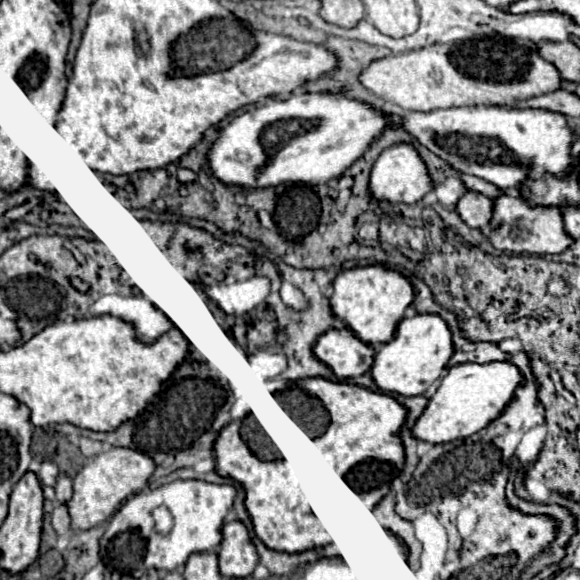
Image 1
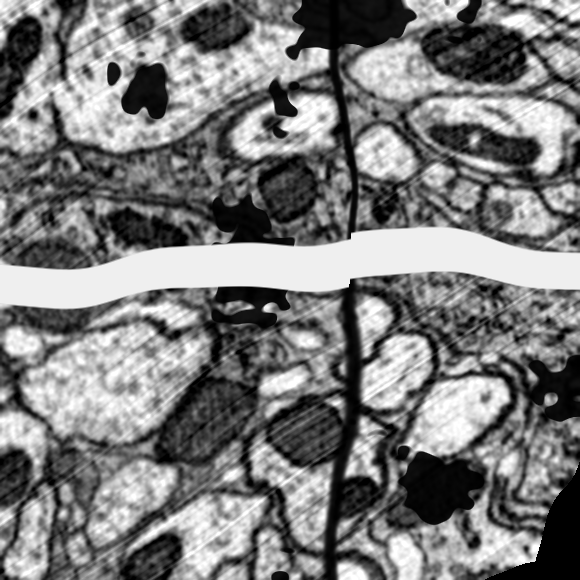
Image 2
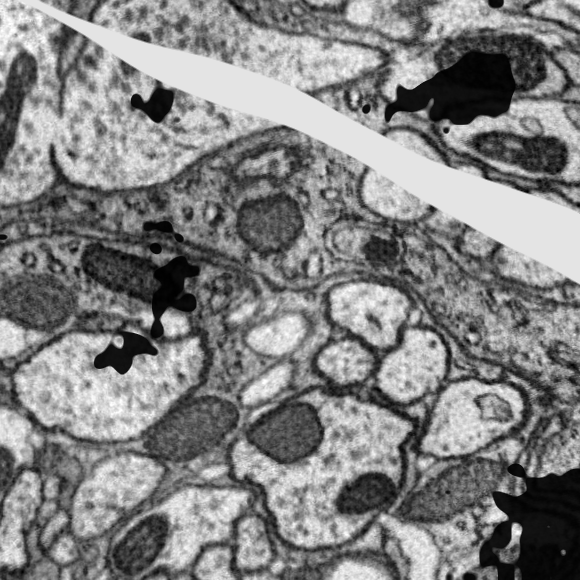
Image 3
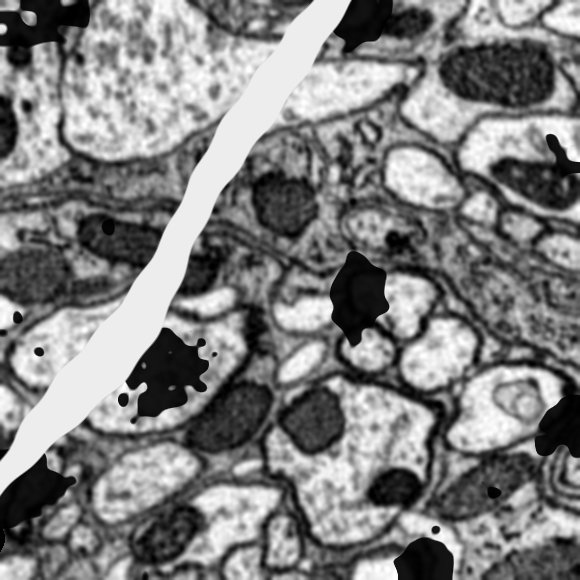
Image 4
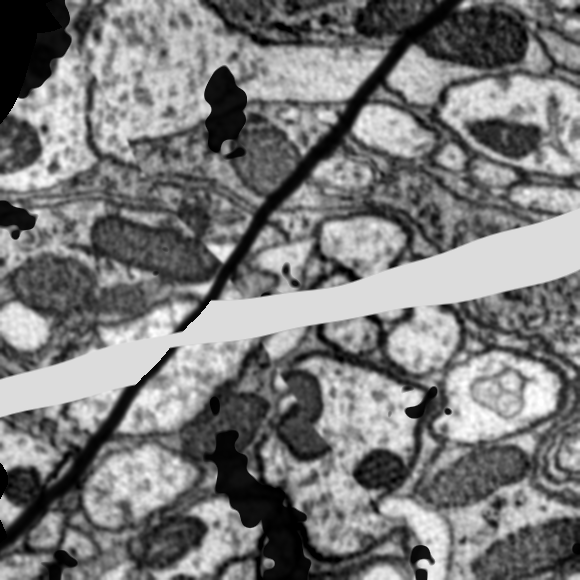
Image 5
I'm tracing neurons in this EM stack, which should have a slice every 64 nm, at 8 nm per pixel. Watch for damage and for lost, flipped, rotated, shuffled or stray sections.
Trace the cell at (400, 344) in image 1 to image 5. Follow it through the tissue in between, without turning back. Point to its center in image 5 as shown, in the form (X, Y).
(424, 343)

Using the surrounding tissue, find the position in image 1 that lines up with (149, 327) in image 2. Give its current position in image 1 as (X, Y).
(128, 321)

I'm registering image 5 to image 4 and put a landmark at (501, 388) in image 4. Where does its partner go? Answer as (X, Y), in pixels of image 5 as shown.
(481, 383)

